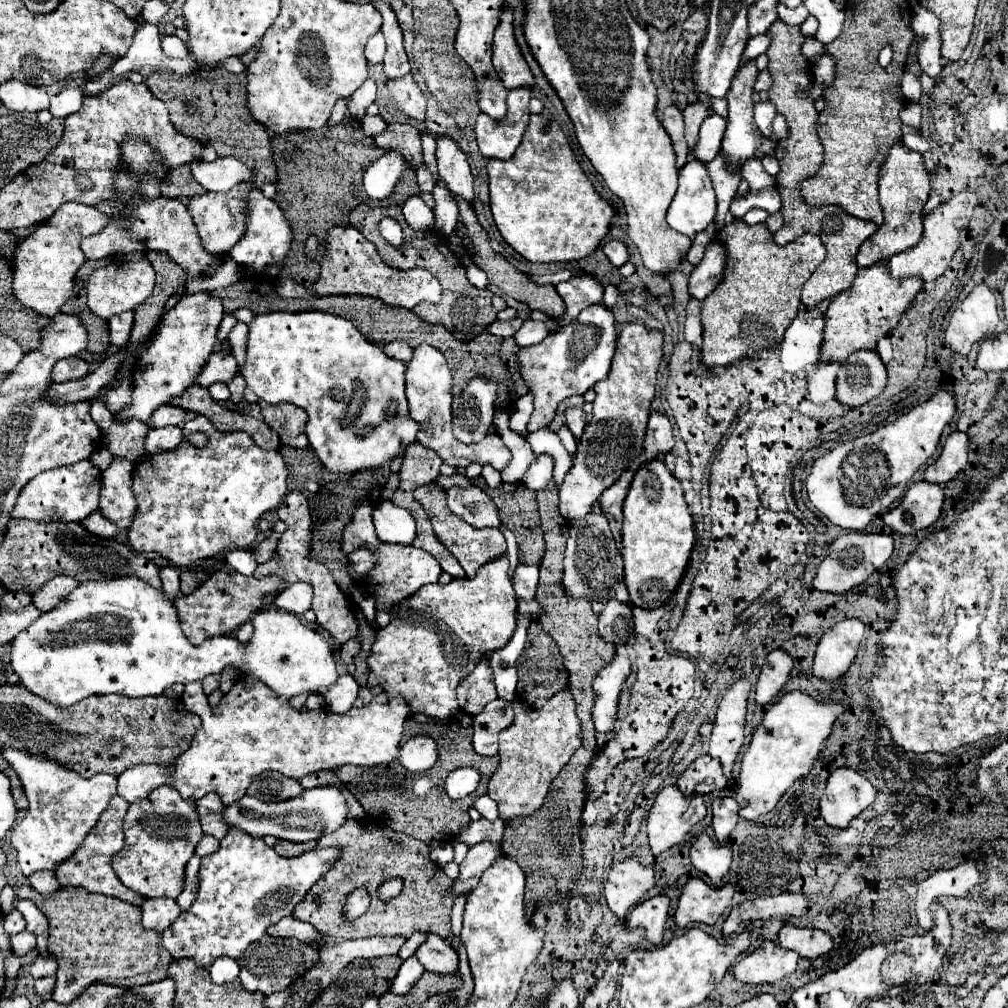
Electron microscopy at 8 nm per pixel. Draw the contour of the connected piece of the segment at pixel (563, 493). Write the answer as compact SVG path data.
M638 322L620 326L610 374L594 386L596 400L592 402L592 418L578 440L574 464L560 488L560 514L564 518L576 520L590 514L600 494L614 484L624 470L628 470L632 460L640 456L650 416L650 402L654 400L656 374L662 362L662 340L662 330L648 330Z

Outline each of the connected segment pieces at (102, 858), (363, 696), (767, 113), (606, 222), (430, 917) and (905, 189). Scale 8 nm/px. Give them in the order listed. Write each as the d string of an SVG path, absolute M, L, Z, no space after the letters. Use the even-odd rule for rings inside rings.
M114 796L112 802L108 804L108 810L104 810L104 814L100 814L96 826L86 834L82 846L76 850L76 854L72 854L72 858L68 858L68 862L60 862L60 866L56 866L54 876L58 880L60 886L76 886L76 888L86 888L88 892L96 892L96 894L104 894L104 896L112 896L112 898L120 898L122 902L140 906L144 902L144 896L136 894L134 890L128 890L120 878L116 876L114 868L112 868L112 858L114 854L118 854L124 848L124 832L122 832L122 822L128 810L128 802L120 796Z
M376 686L376 688L360 688L358 692L358 698L356 698L355 707L361 708L366 706L374 696L378 696L382 690L380 690L380 686Z
M768 100L768 102L760 101L754 104L754 122L756 122L758 130L760 130L761 134L766 138L772 139L772 120L774 120L776 114L778 114L778 112L776 112L776 106L774 106L770 100Z
M532 114L528 128L510 160L488 160L490 206L502 238L530 262L572 262L586 258L606 236L614 210L602 200L580 168L558 122Z
M346 820L344 826L340 826L340 830L324 834L316 842L316 850L330 846L336 846L340 850L340 860L336 860L328 868L328 872L320 876L312 890L308 890L308 894L292 912L294 918L310 922L324 936L342 940L346 938L358 940L370 936L408 938L408 934L414 934L416 930L428 930L442 938L450 936L450 910L454 902L448 896L448 888L452 880L444 874L444 870L436 862L430 860L428 844L404 833L390 830L378 820L373 822ZM388 876L400 876L404 880L404 888L396 898L382 902L376 896L376 886ZM356 886L368 886L368 894L372 900L368 912L364 912L362 918L348 922L344 918L344 898L352 890L356 890Z
M894 144L886 162L880 168L880 206L884 212L884 224L872 234L858 250L858 266L868 268L880 260L904 252L916 246L922 238L922 208L930 196L930 174L922 162L922 154L908 150L904 144Z

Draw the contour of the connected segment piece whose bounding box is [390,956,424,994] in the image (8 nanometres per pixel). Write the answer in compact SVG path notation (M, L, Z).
M412 956L412 958L408 958L408 960L402 962L402 966L400 966L400 970L398 970L398 974L396 974L390 990L394 994L408 994L408 990L412 988L412 984L416 984L422 974L424 974L424 966L418 962L416 956Z

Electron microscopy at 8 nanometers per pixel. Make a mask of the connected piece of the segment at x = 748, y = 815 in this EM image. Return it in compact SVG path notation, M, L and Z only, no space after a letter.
M788 692L778 702L774 702L762 724L752 736L748 752L742 756L740 784L736 790L736 800L740 804L740 816L746 820L756 820L768 814L780 796L794 784L796 778L806 776L812 762L816 760L824 740L828 738L834 720L844 712L842 704L816 702L804 692Z

